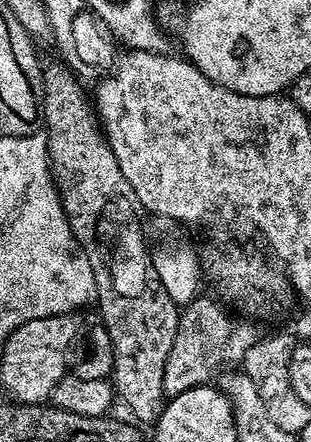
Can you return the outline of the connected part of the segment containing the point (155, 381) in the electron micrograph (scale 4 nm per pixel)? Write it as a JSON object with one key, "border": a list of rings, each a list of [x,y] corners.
{"border":[[[57,63],[46,65],[45,72],[41,75],[39,91],[43,96],[43,134],[49,150],[53,181],[61,195],[61,204],[69,228],[77,238],[77,244],[85,250],[85,256],[91,261],[97,286],[95,307],[101,310],[99,323],[110,335],[113,346],[111,382],[115,388],[116,398],[120,402],[122,399],[133,410],[132,418],[138,424],[156,424],[167,402],[163,389],[163,365],[167,365],[167,357],[175,341],[179,305],[171,301],[171,297],[167,297],[163,281],[159,281],[159,273],[155,273],[155,265],[149,256],[150,244],[147,242],[143,219],[141,223],[141,215],[143,216],[141,202],[139,197],[135,197],[135,189],[131,189],[127,177],[123,177],[123,169],[119,169],[119,161],[115,161],[115,153],[105,138],[103,127],[90,100],[89,103],[85,100],[85,95],[77,88],[76,81]]]}

